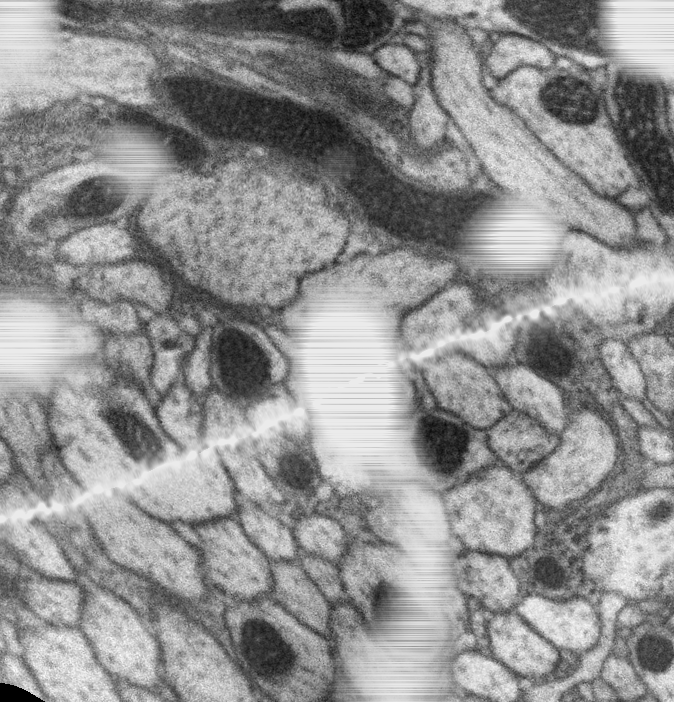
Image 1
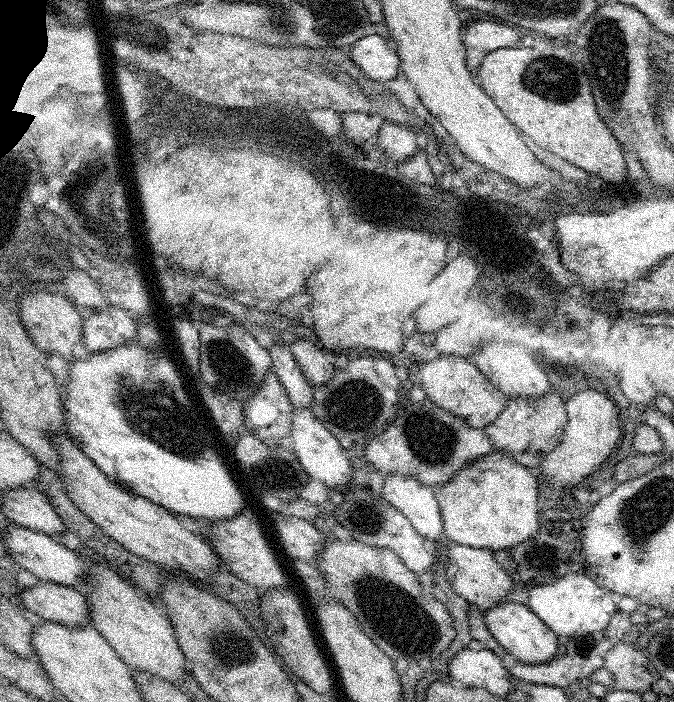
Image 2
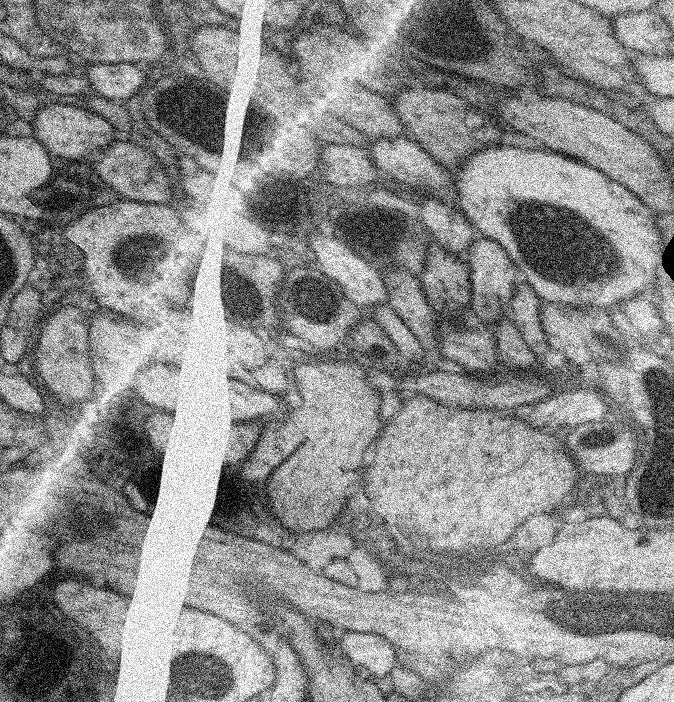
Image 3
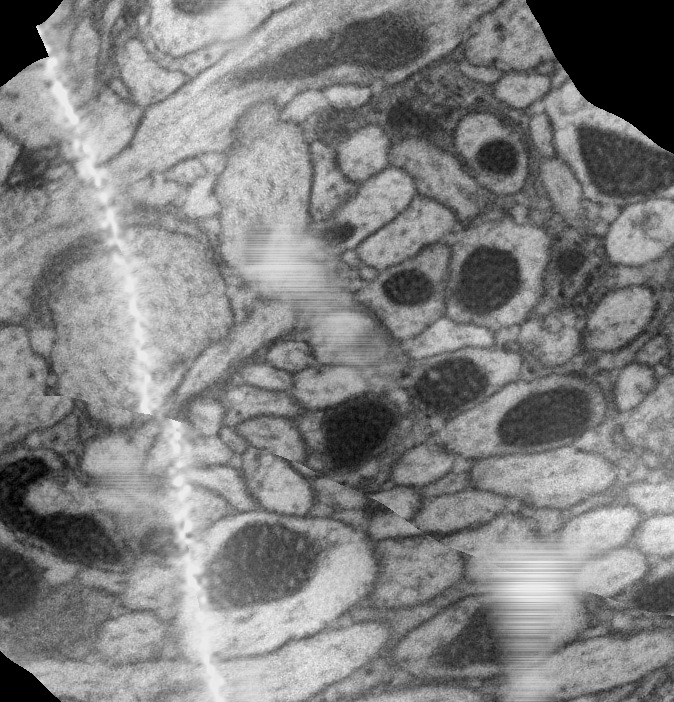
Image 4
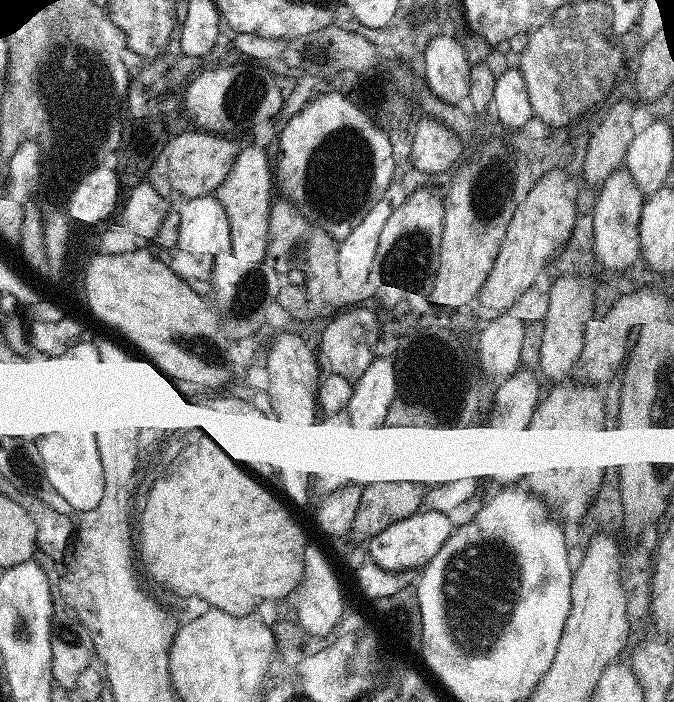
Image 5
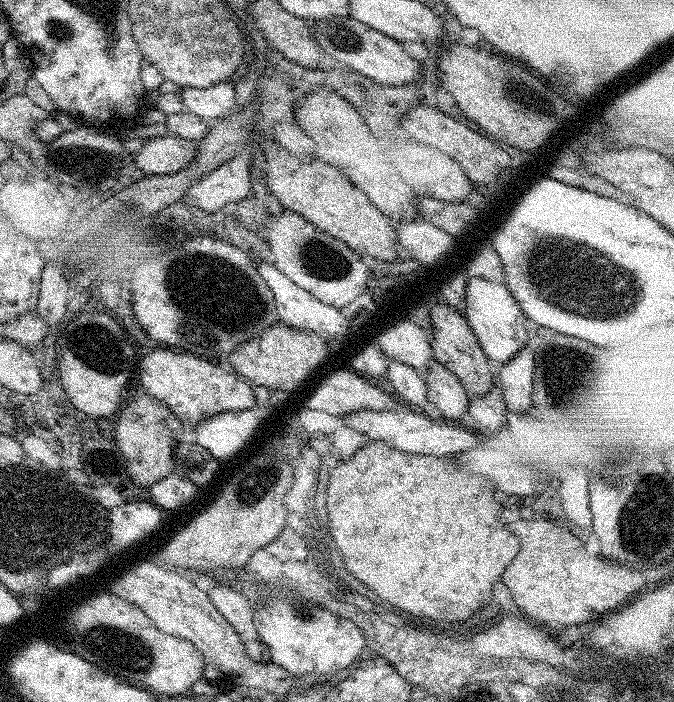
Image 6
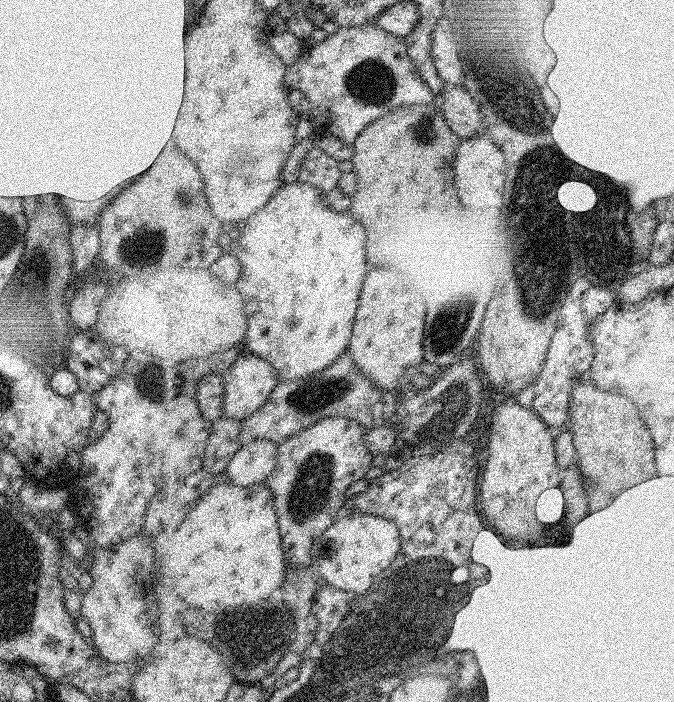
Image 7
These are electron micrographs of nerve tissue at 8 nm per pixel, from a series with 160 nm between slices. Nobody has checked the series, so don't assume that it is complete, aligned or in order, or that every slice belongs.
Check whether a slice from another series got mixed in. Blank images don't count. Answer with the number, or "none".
7

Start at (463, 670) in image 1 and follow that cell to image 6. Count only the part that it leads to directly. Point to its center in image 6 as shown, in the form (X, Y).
(206, 104)

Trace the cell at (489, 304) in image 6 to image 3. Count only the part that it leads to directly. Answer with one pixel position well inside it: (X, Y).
(492, 274)

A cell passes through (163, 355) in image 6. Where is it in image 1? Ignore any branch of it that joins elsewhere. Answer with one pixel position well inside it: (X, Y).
(464, 386)

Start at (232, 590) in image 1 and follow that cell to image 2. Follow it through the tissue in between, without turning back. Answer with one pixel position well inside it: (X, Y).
(251, 546)

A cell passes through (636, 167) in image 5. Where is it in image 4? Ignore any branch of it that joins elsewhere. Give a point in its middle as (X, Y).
(662, 534)

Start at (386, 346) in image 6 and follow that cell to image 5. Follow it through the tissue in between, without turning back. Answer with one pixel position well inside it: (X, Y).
(373, 392)

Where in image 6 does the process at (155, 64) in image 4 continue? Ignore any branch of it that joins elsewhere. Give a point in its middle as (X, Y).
(232, 607)

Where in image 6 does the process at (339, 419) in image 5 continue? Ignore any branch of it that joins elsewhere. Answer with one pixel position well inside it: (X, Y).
(408, 385)

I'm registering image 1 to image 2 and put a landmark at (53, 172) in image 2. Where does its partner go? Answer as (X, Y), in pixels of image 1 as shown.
(24, 158)

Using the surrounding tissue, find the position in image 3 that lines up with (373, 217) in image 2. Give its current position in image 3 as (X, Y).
(350, 501)

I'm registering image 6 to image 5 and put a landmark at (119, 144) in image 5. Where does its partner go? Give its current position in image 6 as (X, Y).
(114, 489)

